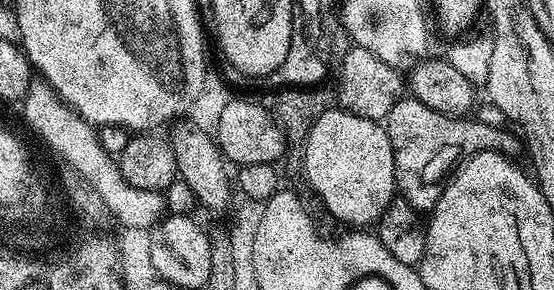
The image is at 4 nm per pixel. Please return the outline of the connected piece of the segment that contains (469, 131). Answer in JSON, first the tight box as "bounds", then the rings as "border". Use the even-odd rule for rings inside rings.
{"bounds":[384,97,503,213],"border":[[[403,97],[396,105],[392,105],[392,113],[388,113],[384,126],[394,154],[394,181],[397,194],[401,198],[407,199],[416,210],[423,213],[433,211],[442,192],[444,180],[461,160],[465,159],[467,155],[476,154],[477,151],[493,151],[503,146],[501,144],[502,131],[499,128],[489,127],[474,117],[453,119],[444,113],[436,113],[436,109],[424,105],[413,97]]]}

